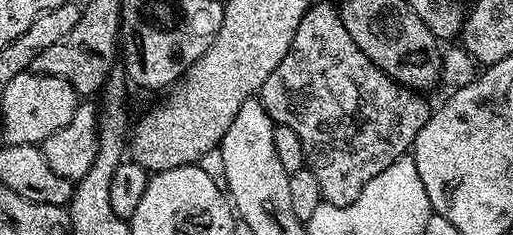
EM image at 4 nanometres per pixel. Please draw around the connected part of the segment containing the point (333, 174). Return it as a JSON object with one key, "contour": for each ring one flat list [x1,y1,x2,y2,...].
{"contour":[[338,44,338,52,334,52,332,56,338,56,338,58,324,58,328,62,318,62,316,64,316,78,308,78,306,80,306,86,302,86,300,92,296,92,296,100,300,104,292,104,294,110,290,110,290,130,296,132,296,136,303,144,303,154,305,156,305,167,312,170,312,174,316,174,316,178,320,178,320,190,322,191,322,199,325,203,335,204,336,206,348,206,352,202,356,202,356,198,360,194,360,190,364,190,364,186,368,186,368,182,372,182,372,178,376,178,376,174,380,174,380,170,388,170,388,166,392,166,392,162,399,160,401,156,407,155,413,149,414,139,420,134,420,130,426,124,427,118,429,118,432,108,428,106,424,101,414,97,411,91,399,88,385,73,381,72,374,63,370,61,360,49,353,44]]}

